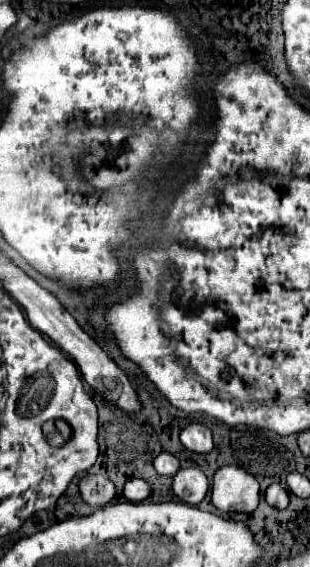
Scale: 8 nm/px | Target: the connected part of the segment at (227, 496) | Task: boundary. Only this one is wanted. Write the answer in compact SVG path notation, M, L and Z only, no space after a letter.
M222 466L212 480L212 504L224 512L256 510L260 498L258 480L238 466Z

